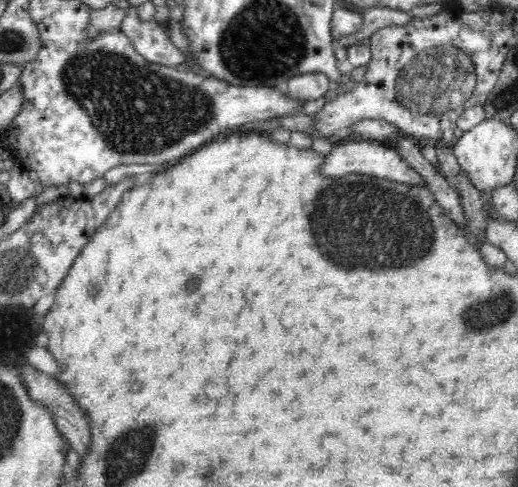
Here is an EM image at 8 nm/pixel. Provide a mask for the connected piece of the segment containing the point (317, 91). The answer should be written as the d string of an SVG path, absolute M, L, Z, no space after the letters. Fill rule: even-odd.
M321 73L296 75L286 81L286 90L282 94L288 98L305 102L318 99L328 91L328 80L329 77Z

